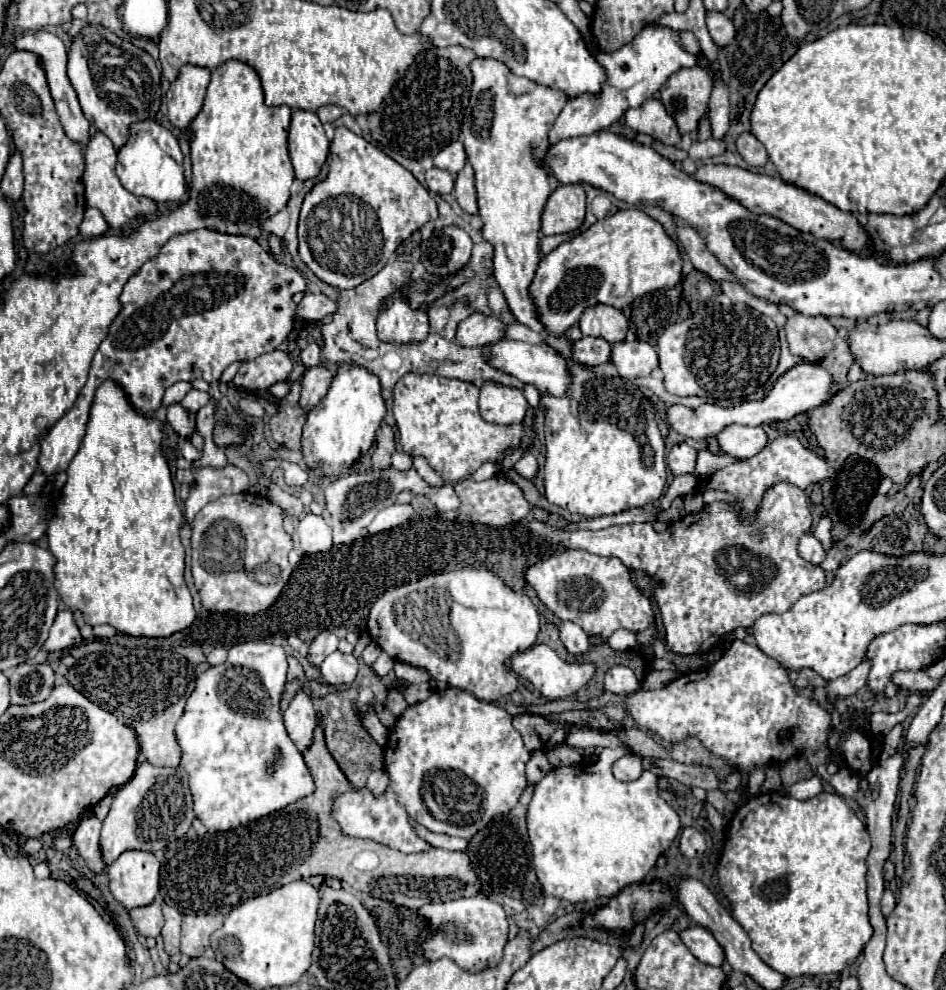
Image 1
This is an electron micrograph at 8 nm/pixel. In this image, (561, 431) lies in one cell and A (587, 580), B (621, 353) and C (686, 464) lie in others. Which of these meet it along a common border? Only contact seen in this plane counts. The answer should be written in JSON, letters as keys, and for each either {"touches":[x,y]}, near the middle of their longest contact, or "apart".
{"A":"apart","B":{"touches":[623,377]},"C":{"touches":[666,459]}}

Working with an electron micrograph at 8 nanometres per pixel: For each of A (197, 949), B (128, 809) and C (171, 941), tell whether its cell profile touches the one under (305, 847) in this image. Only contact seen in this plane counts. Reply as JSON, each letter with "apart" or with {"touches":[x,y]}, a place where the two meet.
{"A":{"touches":[205,913]},"B":{"touches":[177,838]},"C":{"touches":[172,907]}}

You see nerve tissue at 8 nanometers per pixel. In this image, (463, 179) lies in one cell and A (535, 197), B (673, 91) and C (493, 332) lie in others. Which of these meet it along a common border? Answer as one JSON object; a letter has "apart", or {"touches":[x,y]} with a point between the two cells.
{"A":{"touches":[474,185]},"B":"apart","C":"apart"}

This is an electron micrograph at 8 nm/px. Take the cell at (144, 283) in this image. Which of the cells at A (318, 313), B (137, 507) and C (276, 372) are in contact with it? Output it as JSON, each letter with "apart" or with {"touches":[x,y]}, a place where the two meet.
{"A":{"touches":[296,312]},"B":{"touches":[92,405]},"C":{"touches":[259,355]}}

